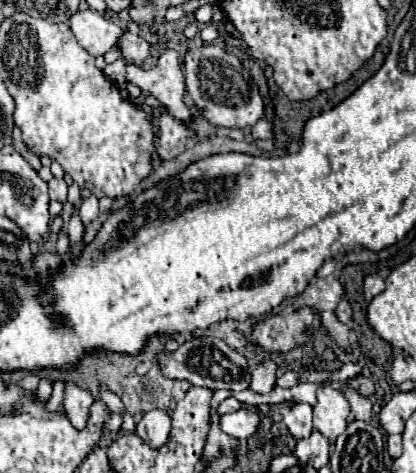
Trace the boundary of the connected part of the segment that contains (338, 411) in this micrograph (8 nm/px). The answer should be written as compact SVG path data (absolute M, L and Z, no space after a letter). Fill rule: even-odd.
M319 389L317 405L313 407L313 429L319 431L329 443L345 431L349 403L339 389Z

